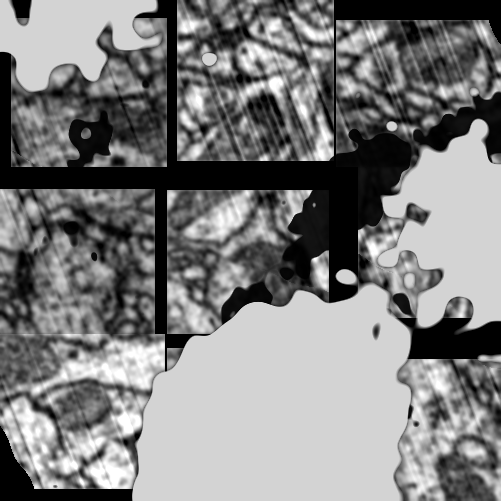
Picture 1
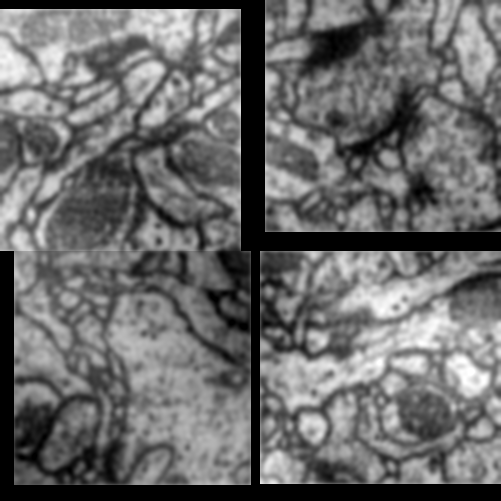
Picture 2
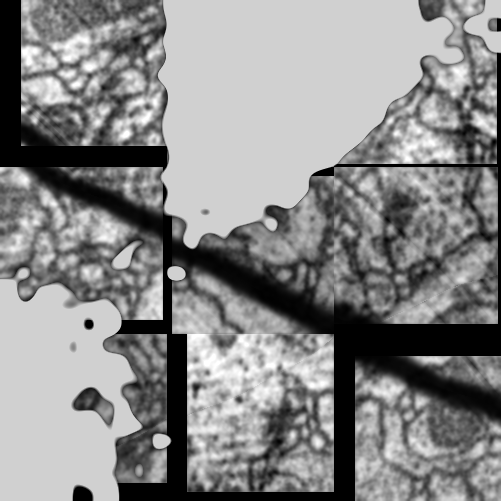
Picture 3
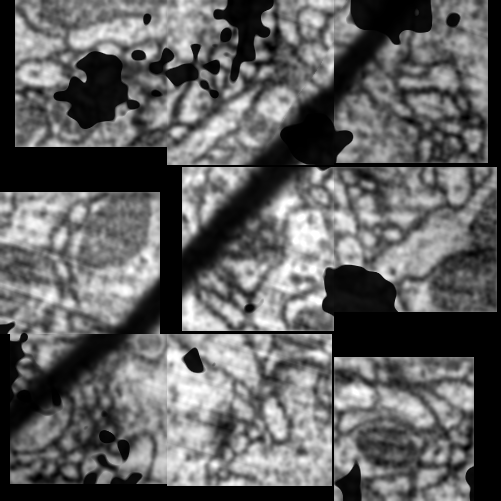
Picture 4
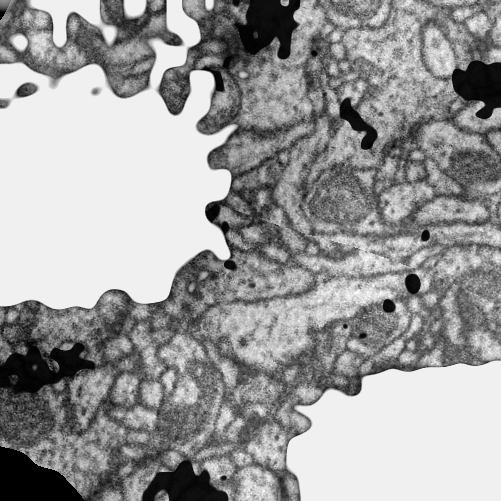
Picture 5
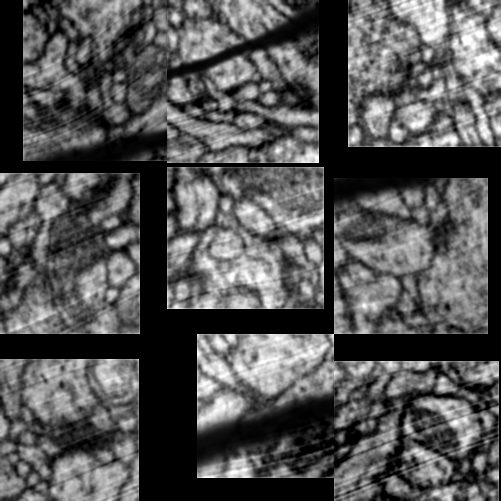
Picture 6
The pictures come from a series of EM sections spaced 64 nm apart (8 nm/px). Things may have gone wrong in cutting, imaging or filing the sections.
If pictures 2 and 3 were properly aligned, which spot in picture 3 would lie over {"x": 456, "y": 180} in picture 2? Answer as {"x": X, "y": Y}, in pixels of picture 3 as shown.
{"x": 431, "y": 198}

